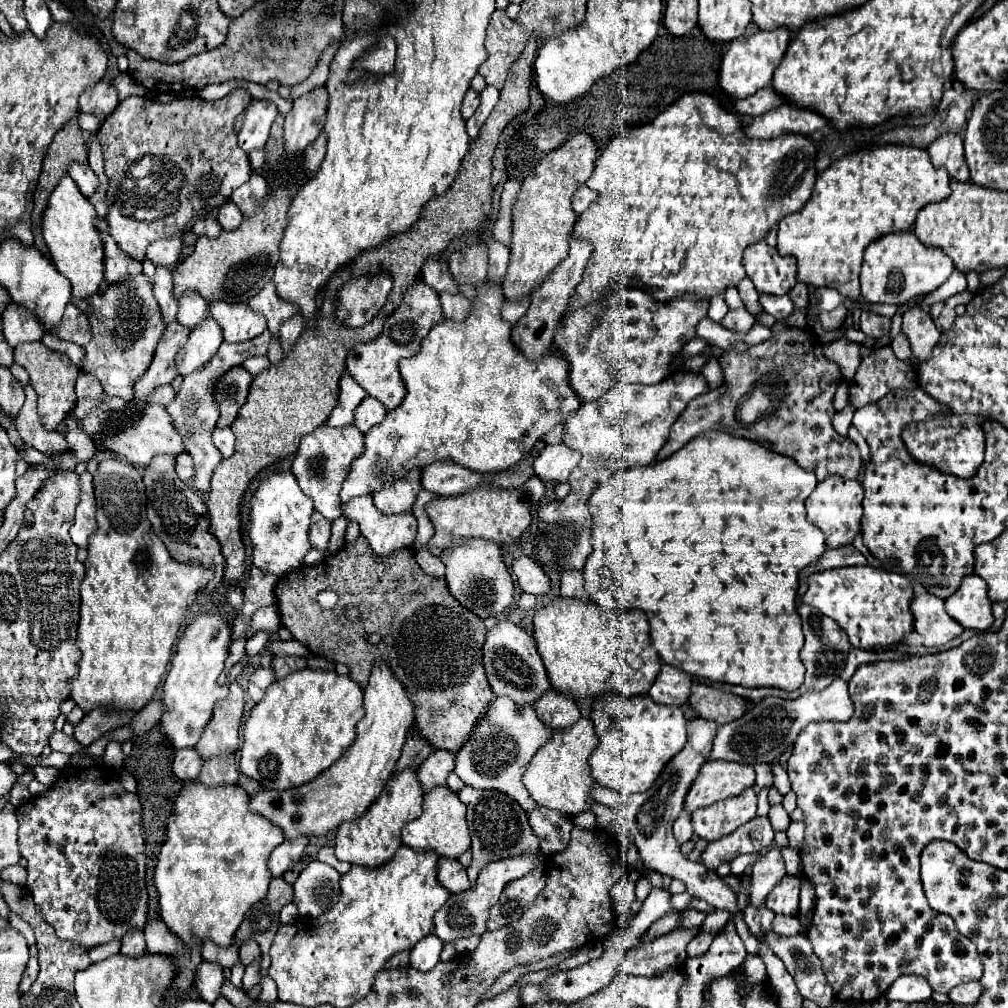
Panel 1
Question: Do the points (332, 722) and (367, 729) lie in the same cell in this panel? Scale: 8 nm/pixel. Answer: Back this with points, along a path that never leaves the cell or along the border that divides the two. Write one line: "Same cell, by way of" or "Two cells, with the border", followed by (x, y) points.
Two cells, with the border (319, 775), (324, 773), (324, 770), (330, 768), (336, 760), (339, 760), (342, 754), (354, 743), (356, 726), (364, 717), (363, 689)

